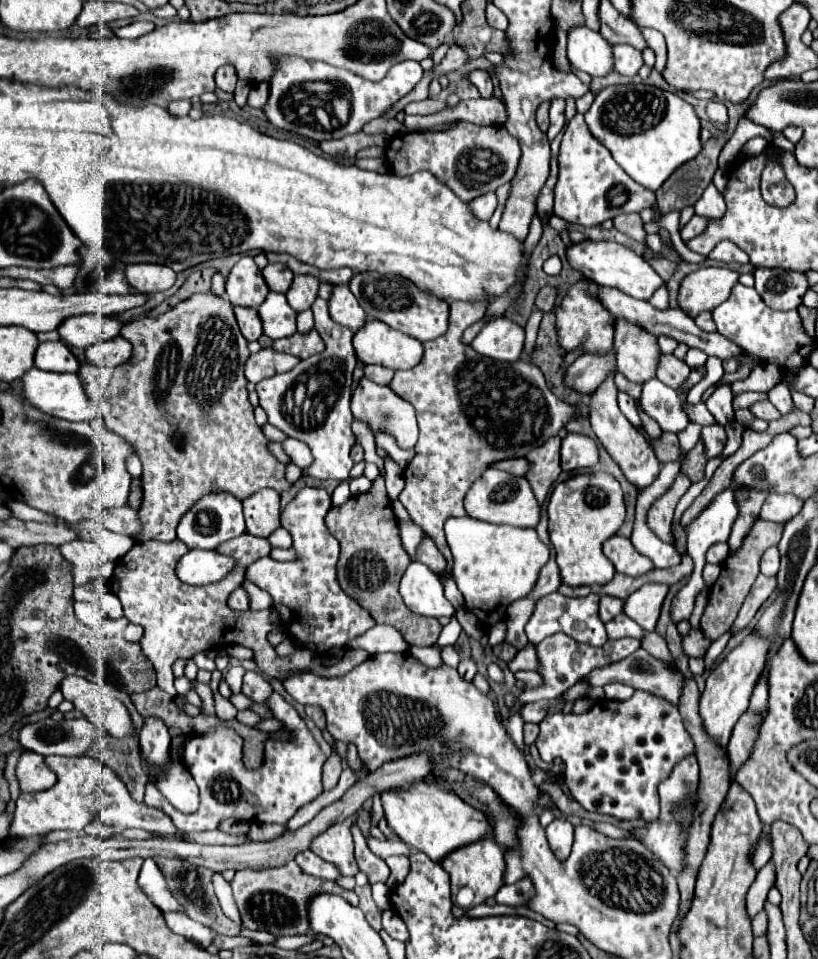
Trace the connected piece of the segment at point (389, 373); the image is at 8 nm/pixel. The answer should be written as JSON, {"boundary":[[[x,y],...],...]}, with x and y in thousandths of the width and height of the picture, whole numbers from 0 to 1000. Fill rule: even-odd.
{"boundary":[[[446,381],[446,391],[458,397],[458,399],[466,399],[466,401],[473,401],[476,395],[480,393],[480,385],[473,385],[468,381]]]}

